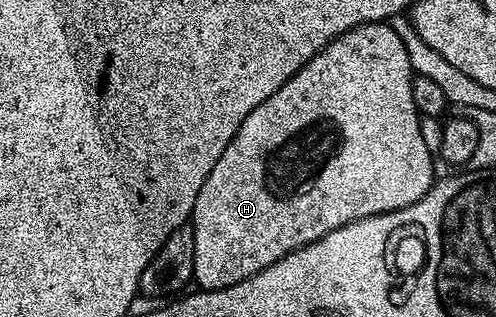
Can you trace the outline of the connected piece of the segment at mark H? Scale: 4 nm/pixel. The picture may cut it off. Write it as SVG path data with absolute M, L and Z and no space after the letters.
M371 21L335 37L322 52L314 55L314 59L310 59L310 63L306 63L306 67L302 67L293 77L286 79L286 83L282 83L282 87L278 87L278 91L274 91L274 95L270 95L266 103L258 103L258 107L254 107L254 111L250 111L246 119L242 119L242 127L238 127L226 151L222 151L218 163L214 163L214 171L210 171L206 183L202 183L202 191L198 191L198 199L194 199L190 224L194 231L192 276L195 284L200 284L197 286L201 290L206 290L242 283L242 279L250 279L250 275L270 267L270 263L278 263L278 259L290 255L290 251L306 247L322 239L322 235L346 223L366 219L370 215L398 211L402 207L410 207L418 203L422 195L426 195L426 191L430 191L430 187L434 184L434 176L432 177L434 155L426 149L425 140L422 139L421 115L414 107L413 76L414 72L402 39L388 23Z

